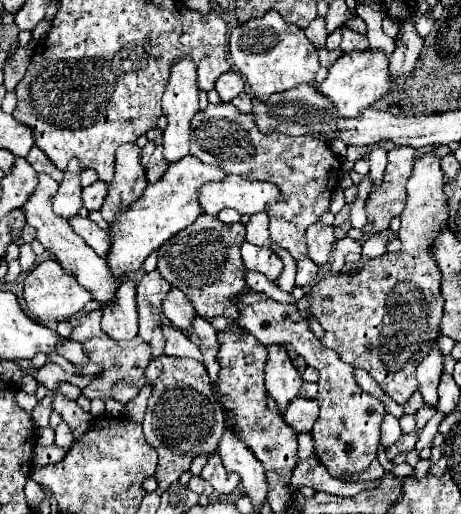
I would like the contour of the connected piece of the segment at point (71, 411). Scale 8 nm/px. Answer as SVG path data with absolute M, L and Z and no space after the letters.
M56 391L56 397L54 397L54 403L52 403L54 411L58 411L62 415L62 419L68 423L68 427L72 429L72 435L74 435L74 443L76 445L82 435L86 435L86 431L90 431L90 421L92 421L92 415L82 411L80 405L76 401L70 401L66 399L62 393Z

